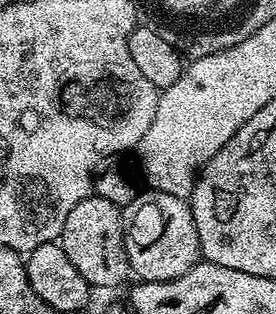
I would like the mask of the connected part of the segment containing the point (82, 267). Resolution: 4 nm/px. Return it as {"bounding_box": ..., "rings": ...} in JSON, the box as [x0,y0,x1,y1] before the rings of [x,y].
{"bounding_box":[58,194,130,289],"rings":[[[89,194],[70,214],[66,214],[66,222],[62,226],[58,243],[66,250],[66,258],[74,262],[78,274],[86,278],[93,289],[116,288],[127,276],[130,276],[128,255],[124,245],[124,216],[122,209],[114,206],[114,202],[106,202],[106,198]]]}

